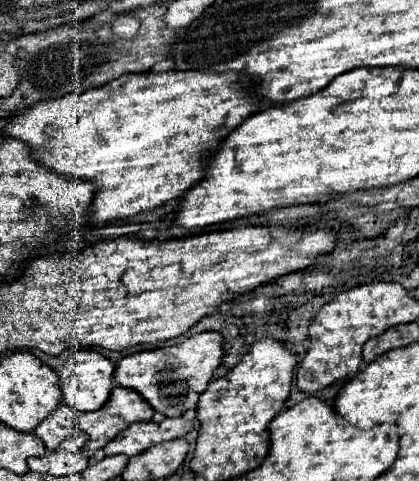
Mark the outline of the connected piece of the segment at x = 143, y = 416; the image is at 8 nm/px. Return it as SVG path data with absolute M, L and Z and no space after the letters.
M117 386L103 408L77 416L79 428L89 434L89 442L83 446L81 454L91 458L95 450L105 448L105 444L111 442L129 424L147 422L153 418L153 414L155 410L135 390Z

